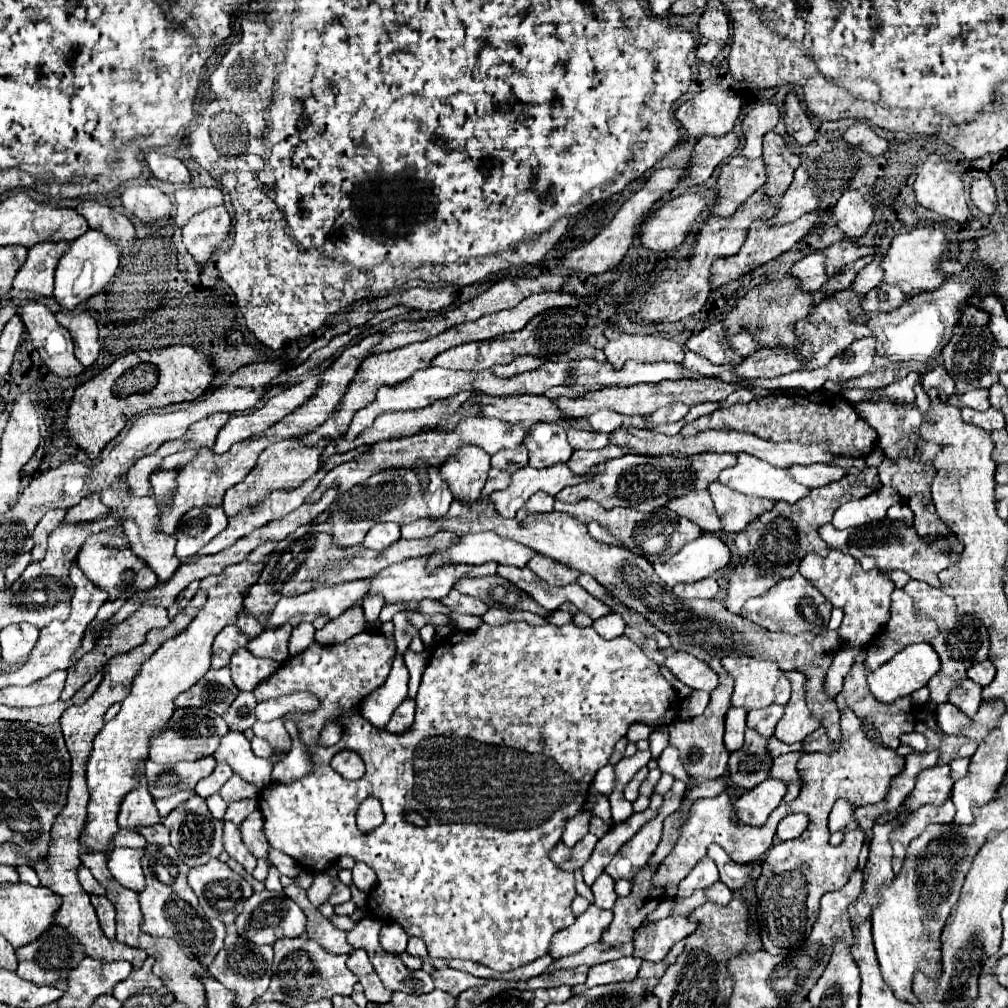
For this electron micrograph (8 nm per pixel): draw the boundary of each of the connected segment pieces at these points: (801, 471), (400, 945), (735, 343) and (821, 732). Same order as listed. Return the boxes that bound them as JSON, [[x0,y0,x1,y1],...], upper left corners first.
[[788,464,846,488],[380,922,408,954],[730,332,756,358],[802,728,834,752]]

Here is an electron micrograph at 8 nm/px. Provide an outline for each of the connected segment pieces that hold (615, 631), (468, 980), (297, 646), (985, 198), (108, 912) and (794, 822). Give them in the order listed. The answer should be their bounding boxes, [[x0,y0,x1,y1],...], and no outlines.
[[594,612,626,640],[432,968,478,996],[288,622,316,656],[972,178,996,214],[92,896,114,938],[776,814,808,842]]

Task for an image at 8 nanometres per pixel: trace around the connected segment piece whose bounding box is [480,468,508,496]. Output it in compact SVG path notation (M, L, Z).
M490 468L488 478L486 478L486 484L484 484L480 496L488 496L488 492L494 492L496 488L506 488L506 486L508 486L508 472Z

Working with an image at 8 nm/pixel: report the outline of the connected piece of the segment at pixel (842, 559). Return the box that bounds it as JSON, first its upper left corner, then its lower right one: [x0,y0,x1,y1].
[800,548,894,644]

